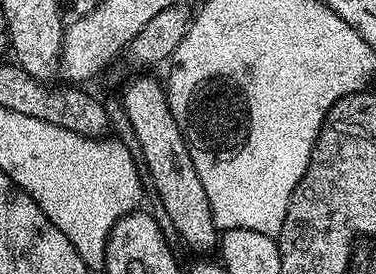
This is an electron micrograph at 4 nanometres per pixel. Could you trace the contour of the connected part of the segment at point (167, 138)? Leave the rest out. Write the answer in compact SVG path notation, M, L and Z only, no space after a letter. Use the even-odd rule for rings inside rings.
M152 74L138 75L141 76L126 85L125 92L121 95L121 107L129 118L129 127L133 130L138 145L141 146L139 159L147 172L148 182L149 179L153 182L153 191L157 194L170 225L177 230L178 237L193 251L209 251L212 247L214 250L219 243L219 228L213 220L211 205L203 190L203 181L199 181L199 173L195 173L191 153L169 108L166 88L162 84L160 87L149 76Z

